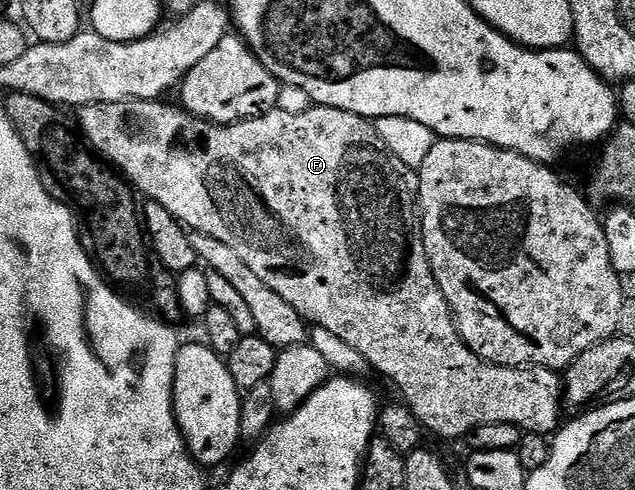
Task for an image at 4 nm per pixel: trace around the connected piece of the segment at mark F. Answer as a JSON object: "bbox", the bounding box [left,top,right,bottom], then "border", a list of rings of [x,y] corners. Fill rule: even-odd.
{"bbox":[77,100,563,440],"border":[[[124,100],[123,102],[103,102],[102,104],[86,104],[80,109],[77,120],[81,123],[81,132],[86,136],[88,147],[100,159],[108,162],[142,197],[159,202],[171,210],[171,214],[194,233],[202,232],[211,238],[219,238],[226,246],[231,246],[247,266],[283,302],[287,302],[310,325],[331,330],[335,338],[343,338],[350,346],[355,346],[359,354],[365,356],[366,365],[381,375],[386,376],[401,391],[400,399],[414,412],[417,420],[426,433],[434,432],[445,440],[457,440],[468,437],[479,426],[487,426],[487,422],[507,422],[511,426],[519,426],[522,433],[534,432],[537,436],[548,437],[562,427],[563,413],[563,380],[554,369],[526,366],[524,368],[508,368],[502,364],[487,364],[479,359],[463,342],[453,321],[453,311],[443,298],[443,290],[439,290],[439,282],[435,282],[435,274],[431,270],[431,262],[427,258],[425,243],[421,237],[421,213],[419,211],[419,182],[417,172],[407,167],[379,138],[376,127],[362,116],[351,114],[338,108],[322,108],[309,106],[306,112],[281,112],[274,110],[253,120],[241,120],[238,124],[213,124],[209,120],[199,120],[180,106],[165,104],[161,100]]]}

